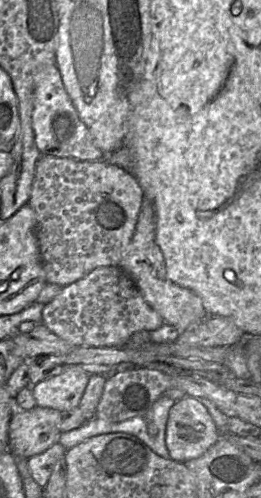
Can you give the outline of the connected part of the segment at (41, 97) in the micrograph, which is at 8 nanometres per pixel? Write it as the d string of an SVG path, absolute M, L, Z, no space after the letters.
M57 65L46 67L35 76L32 128L35 144L41 154L86 161L104 158L104 153L95 146L87 126L80 119Z

